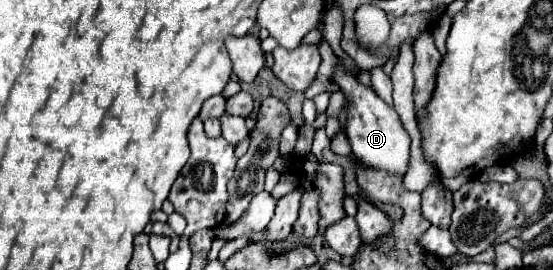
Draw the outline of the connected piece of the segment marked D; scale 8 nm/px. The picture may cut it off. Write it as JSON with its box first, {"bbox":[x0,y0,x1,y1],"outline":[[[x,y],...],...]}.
{"bbox":[331,59,409,175],"outline":[[[337,59],[335,73],[331,77],[331,83],[339,87],[339,91],[345,95],[345,111],[347,111],[347,123],[345,123],[345,133],[351,143],[353,155],[357,161],[363,161],[369,167],[375,169],[385,169],[397,175],[405,175],[407,163],[409,163],[409,135],[401,125],[399,115],[391,105],[387,105],[373,87],[365,87],[359,83],[357,75],[343,67],[343,61]]]}

